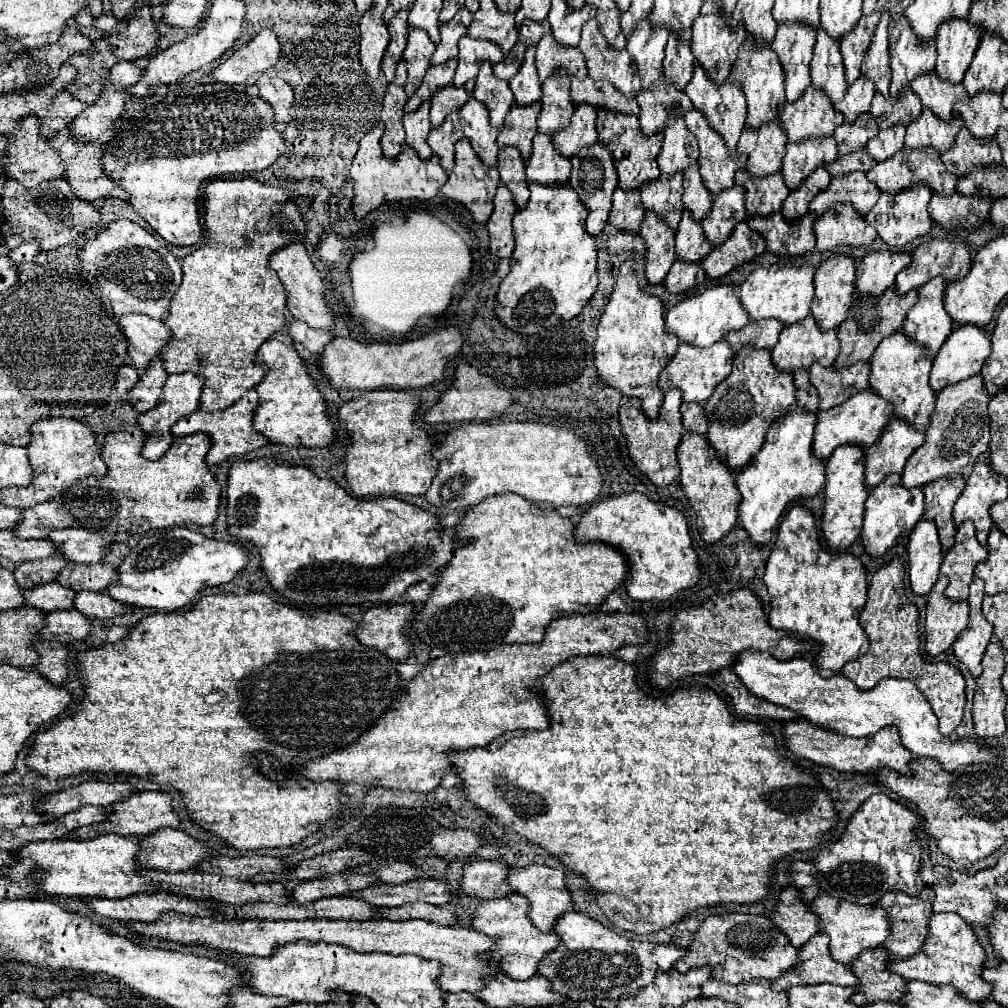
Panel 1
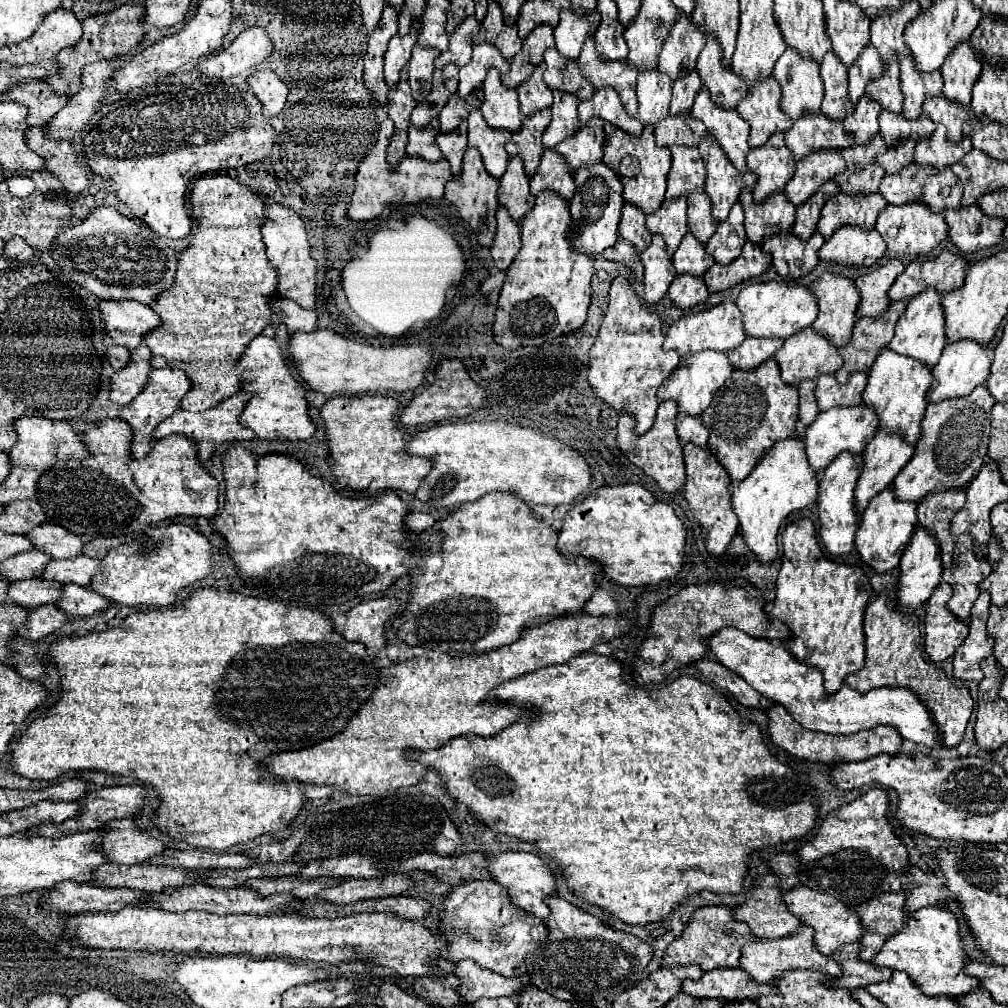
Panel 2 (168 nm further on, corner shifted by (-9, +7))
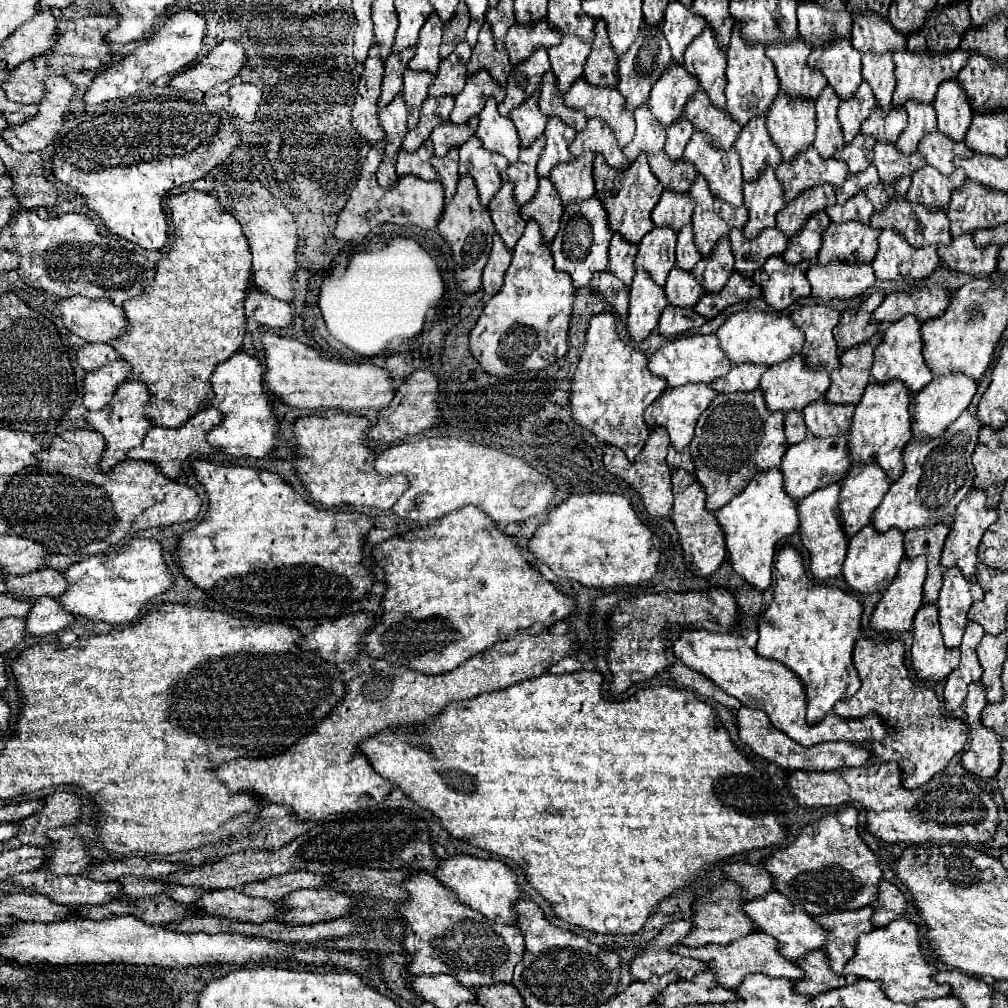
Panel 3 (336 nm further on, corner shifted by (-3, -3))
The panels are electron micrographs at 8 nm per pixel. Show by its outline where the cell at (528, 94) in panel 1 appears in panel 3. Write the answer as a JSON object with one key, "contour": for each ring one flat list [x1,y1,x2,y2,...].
{"contour":[[535,92,531,98,527,98,521,106,517,106,511,112,511,120,517,128,523,148,531,146,531,142,535,142,543,134,545,124,547,124,547,118,541,114,537,106,537,98,539,98,539,92]]}

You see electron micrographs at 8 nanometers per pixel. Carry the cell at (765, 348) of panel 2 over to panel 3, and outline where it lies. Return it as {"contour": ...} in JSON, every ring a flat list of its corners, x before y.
{"contour":[[739,364,729,370,729,374,717,382,711,384,711,388,717,394,731,394,731,392,751,392,759,386,761,374,767,370,767,366,757,364]]}

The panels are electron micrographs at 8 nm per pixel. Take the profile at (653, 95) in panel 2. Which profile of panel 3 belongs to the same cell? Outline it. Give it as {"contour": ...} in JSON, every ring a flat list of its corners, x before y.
{"contour":[[639,106,635,110,635,122,637,122,635,138,623,150,629,164,635,162,639,154,659,154,665,144,665,128,653,118,647,106]]}

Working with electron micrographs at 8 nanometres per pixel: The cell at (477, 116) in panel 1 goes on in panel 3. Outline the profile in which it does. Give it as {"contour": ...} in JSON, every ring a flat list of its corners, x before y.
{"contour":[[469,138,459,148,459,174,471,176,479,190,479,200,487,208,493,194,501,188,501,172,509,166,507,158,501,154,487,152,479,138]]}

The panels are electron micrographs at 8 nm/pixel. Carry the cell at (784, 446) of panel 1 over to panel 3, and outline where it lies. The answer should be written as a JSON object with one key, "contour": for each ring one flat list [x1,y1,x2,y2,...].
{"contour":[[779,470,757,474,739,496,735,496,715,514,725,534,725,544,733,570,741,578,745,578,757,592,763,592,771,586,771,564,777,542,797,532,799,526,797,504,785,494,781,478,783,476]]}

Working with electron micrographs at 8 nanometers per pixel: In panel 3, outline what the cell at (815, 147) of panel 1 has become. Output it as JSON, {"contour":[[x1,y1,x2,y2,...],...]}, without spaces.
{"contour":[[829,184,805,190,777,214,777,230,781,230,787,238,791,238,803,228,803,224,815,212,833,206,833,202,835,202,835,188]]}

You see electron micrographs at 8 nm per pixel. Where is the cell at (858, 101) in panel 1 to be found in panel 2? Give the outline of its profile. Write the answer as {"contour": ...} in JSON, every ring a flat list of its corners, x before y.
{"contour":[[865,94,863,100,855,104,853,114,843,120,847,134,853,134,859,144,865,144,873,134,879,132,879,124,877,124,879,112,881,112,879,104,875,104,875,100,867,100,867,94]]}

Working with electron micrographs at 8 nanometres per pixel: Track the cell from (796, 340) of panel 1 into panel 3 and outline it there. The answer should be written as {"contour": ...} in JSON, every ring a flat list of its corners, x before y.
{"contour":[[795,354,791,356,789,360,777,364,777,366,771,366,767,368,767,372,763,374,761,378,761,384,759,388,763,390,763,396,765,396,765,402,767,402,767,408,771,412,789,412,789,410,795,410,795,412,801,412,807,404,815,402,815,400,821,400,829,388,829,374,827,370,819,370,819,368,809,368,803,360,803,356]]}

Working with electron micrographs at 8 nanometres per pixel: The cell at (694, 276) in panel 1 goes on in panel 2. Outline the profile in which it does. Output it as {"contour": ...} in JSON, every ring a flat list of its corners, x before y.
{"contour":[[677,276,669,286,669,298,679,308,691,308,705,302,709,296,703,278,697,276]]}

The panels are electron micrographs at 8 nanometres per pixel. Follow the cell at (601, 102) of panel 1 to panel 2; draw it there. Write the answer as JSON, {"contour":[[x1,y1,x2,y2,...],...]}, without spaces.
{"contour":[[599,88,595,90,595,96,591,96,591,100,583,100,579,104,581,122,587,122,593,116,611,122,631,136,639,136,643,130,643,122,639,118,627,116,627,112,623,112,623,102,613,88]]}

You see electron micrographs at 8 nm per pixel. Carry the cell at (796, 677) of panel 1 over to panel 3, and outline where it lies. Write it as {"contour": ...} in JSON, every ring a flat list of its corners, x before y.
{"contour":[[683,630,677,640,673,640,673,654,685,666,701,672,705,678,715,682,727,694,735,696,741,704,749,708,763,710,777,730,785,732,789,738,801,746,813,746,831,740,845,742,865,742,865,740,883,740,889,730,877,716,867,716,861,720,843,720,835,714,827,714,819,724,809,726,805,720,805,686,803,682,781,662,761,658,749,648,737,634,713,634,707,630]]}

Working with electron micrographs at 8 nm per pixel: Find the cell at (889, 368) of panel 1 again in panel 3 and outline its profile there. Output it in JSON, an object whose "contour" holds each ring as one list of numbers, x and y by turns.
{"contour":[[887,382,881,386,869,384,855,408,855,416,849,430,849,456,855,464,879,464,891,482,903,474,903,448,913,438,911,434,911,414,909,414,911,394,901,382]]}

